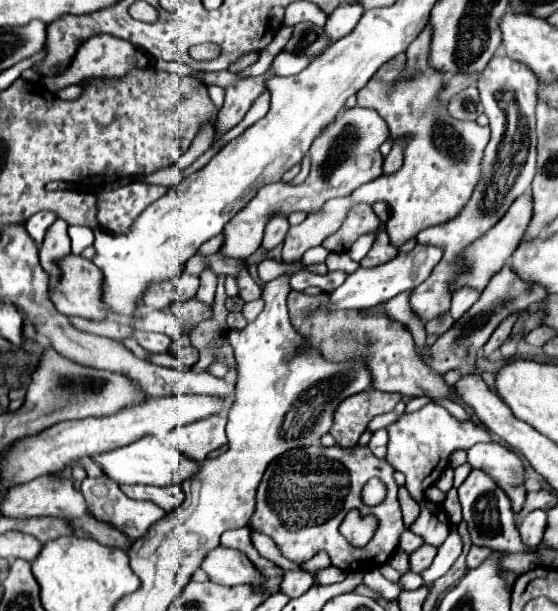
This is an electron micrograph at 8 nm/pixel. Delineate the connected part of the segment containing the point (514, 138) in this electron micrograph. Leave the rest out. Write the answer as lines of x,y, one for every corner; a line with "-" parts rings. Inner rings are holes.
494,55
478,79
478,91
484,105
484,113
490,119
492,139
484,153
482,181
474,189
464,211
436,227
428,227
418,233
418,243
436,245
444,249
442,261
434,267
430,277
416,287
410,297
410,305
420,315
420,319
430,321
440,317
450,309
450,285
460,273
458,255
478,237
482,237
500,217
508,211
516,197
520,197
532,183
536,175
536,101
538,101
538,81
526,65
520,61
510,61
506,55

